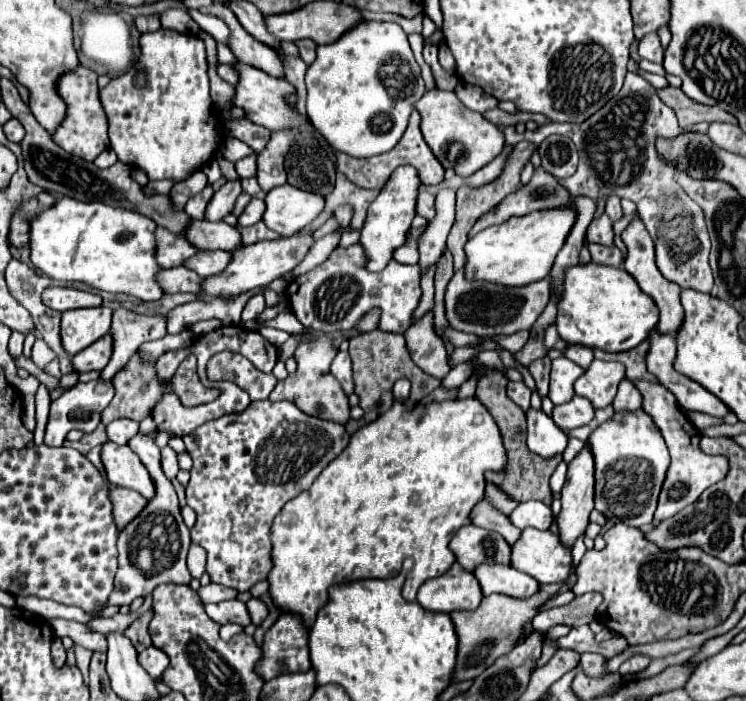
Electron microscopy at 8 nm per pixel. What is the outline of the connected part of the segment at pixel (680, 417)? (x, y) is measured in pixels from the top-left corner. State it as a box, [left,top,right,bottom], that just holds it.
[633,380,729,524]

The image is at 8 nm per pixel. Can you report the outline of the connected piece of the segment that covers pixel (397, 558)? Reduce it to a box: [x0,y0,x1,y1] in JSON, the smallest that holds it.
[267,378,505,628]

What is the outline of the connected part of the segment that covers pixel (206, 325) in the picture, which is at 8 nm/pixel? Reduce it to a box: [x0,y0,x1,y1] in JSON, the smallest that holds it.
[189,320,221,336]

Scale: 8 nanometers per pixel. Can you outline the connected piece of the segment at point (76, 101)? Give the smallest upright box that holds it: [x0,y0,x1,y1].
[51,66,109,162]

